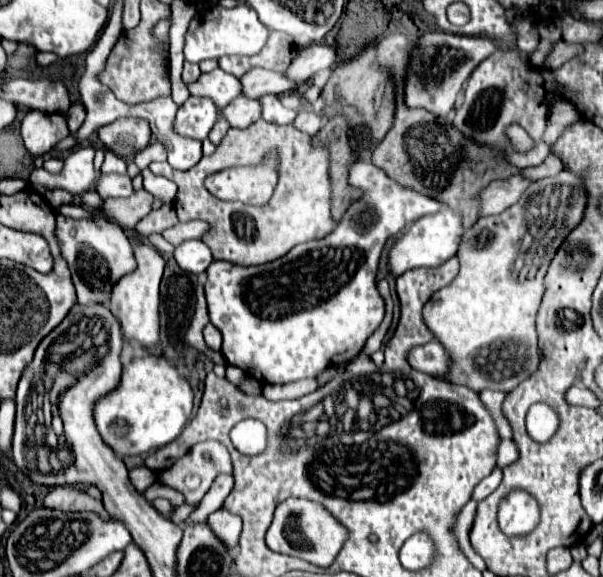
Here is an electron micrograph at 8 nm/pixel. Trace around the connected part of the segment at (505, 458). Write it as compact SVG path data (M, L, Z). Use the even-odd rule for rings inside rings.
M501 439L499 447L497 447L497 467L507 467L511 463L515 463L519 457L519 451L515 447L515 443L511 439Z

